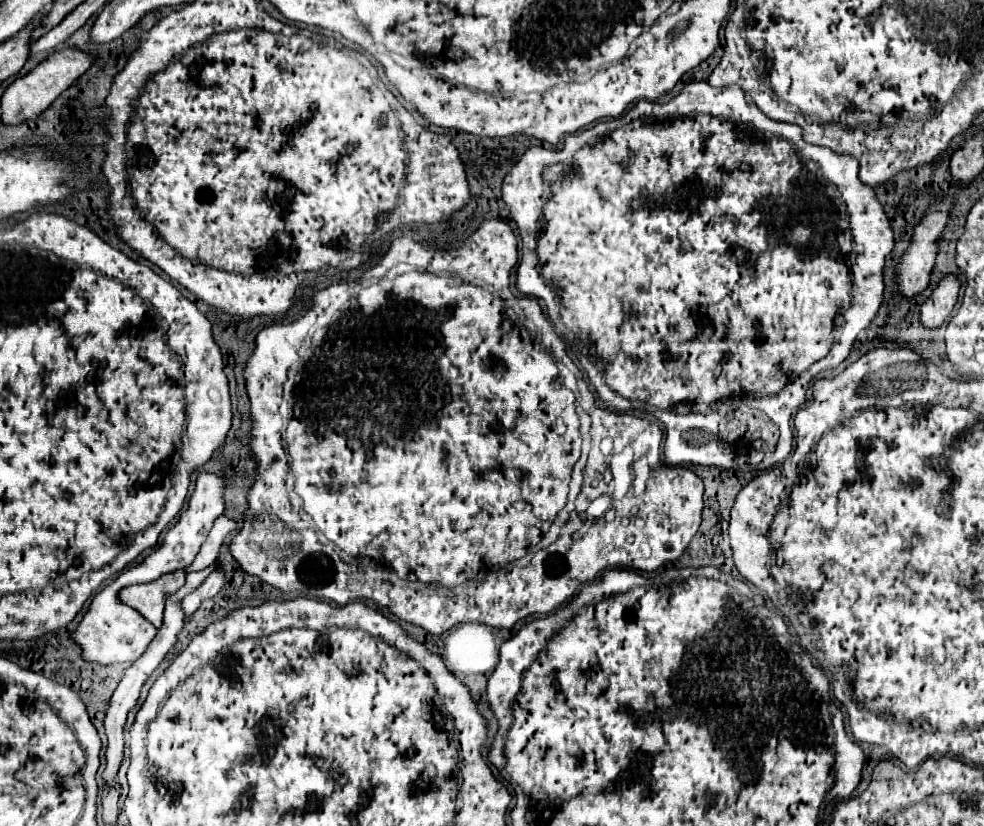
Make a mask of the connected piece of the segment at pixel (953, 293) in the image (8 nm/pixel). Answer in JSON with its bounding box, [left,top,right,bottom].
[920,274,960,328]

